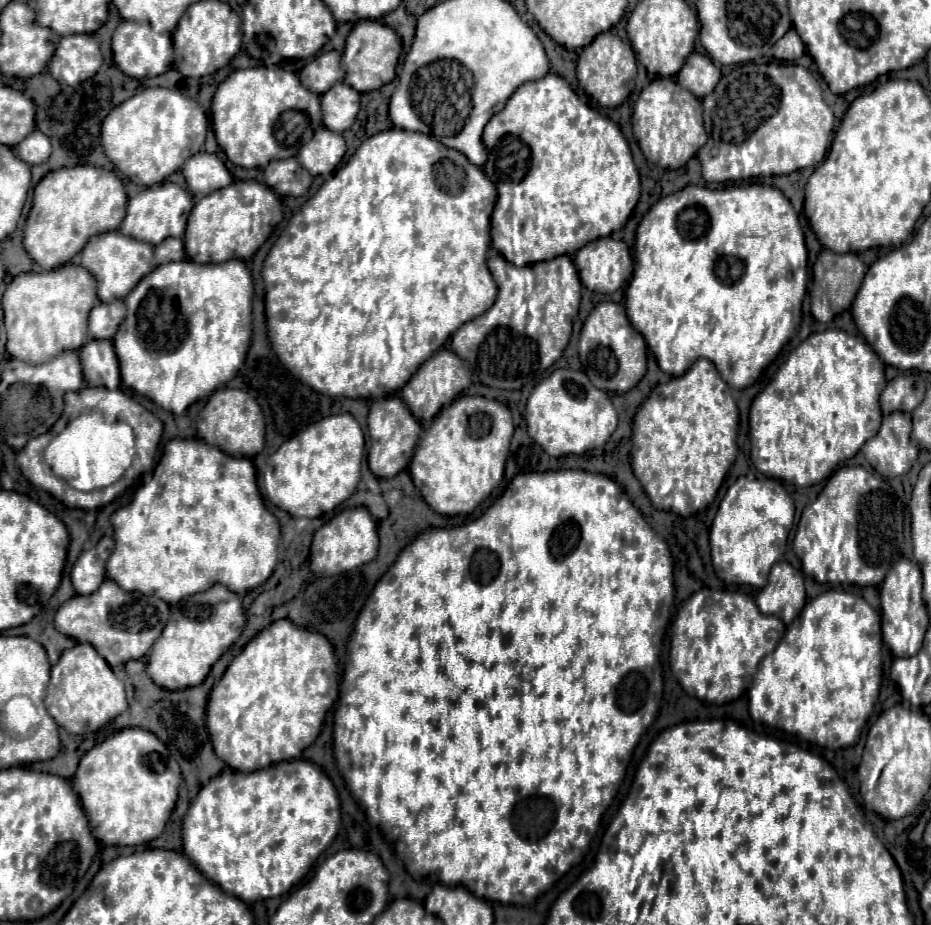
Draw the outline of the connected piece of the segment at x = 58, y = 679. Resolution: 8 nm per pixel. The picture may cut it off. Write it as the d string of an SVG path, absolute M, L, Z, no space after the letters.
M76 644L62 652L58 664L52 668L44 704L56 724L70 734L94 732L128 708L124 683L114 676L108 662L90 644Z

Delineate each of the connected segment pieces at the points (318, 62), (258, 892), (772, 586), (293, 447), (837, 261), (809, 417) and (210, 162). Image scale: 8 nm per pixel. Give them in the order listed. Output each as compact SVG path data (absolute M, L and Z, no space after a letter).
M336 50L322 52L300 70L300 82L314 94L324 94L344 78L342 56Z
M306 760L280 762L256 772L224 770L212 778L194 798L182 824L184 854L224 892L256 902L288 892L314 866L340 828L340 802L332 782Z
M776 562L770 572L768 584L758 592L756 606L764 614L778 616L790 624L806 604L804 578L788 562Z
M352 414L332 415L308 426L304 432L286 440L272 456L274 478L278 488L270 496L272 504L290 516L318 518L344 500L348 500L360 482L360 462L364 454L364 434Z
M822 250L812 270L814 270L814 286L810 292L811 313L818 322L828 323L850 308L850 304L862 284L866 266L862 264L862 260L856 254L834 254L834 252Z
M844 330L810 334L752 402L749 433L752 442L750 458L754 466L762 474L796 486L812 486L828 480L838 464L850 460L862 444L878 432L882 420L878 398L884 384L884 364L862 336L850 336Z
M198 152L186 160L182 174L186 178L188 188L196 196L206 196L214 190L220 190L232 184L232 176L226 170L224 162L216 154Z

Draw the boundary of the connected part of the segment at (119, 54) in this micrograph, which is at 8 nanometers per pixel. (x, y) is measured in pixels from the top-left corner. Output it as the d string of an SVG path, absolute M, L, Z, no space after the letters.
M122 16L120 19L123 20L122 24L116 28L116 32L114 32L114 36L112 36L112 50L114 50L114 62L116 62L116 66L126 74L126 76L132 76L132 78L148 78L148 76L158 76L158 74L164 74L173 63L173 42L172 42L172 32L154 32L152 30L152 26L146 22L146 24L138 24L138 22L134 22L134 20L124 20Z

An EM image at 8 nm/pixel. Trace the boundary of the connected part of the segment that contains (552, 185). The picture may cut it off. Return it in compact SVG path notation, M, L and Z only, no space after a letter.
M554 72L546 74L544 78L540 80L534 80L534 82L524 82L522 86L516 88L516 92L508 98L504 110L500 110L498 114L494 114L494 118L486 124L484 128L484 136L482 136L486 148L488 148L488 162L484 164L484 172L486 176L494 182L496 190L498 190L498 200L496 200L496 206L494 206L494 212L492 212L492 246L512 264L516 266L526 266L526 264L532 264L532 262L542 262L542 260L552 260L556 256L562 256L562 254L576 254L584 244L600 238L600 236L610 236L612 232L624 228L626 220L630 218L638 198L640 198L640 178L638 178L638 170L634 166L634 160L632 160L632 154L630 154L630 148L628 148L628 142L624 140L620 128L610 120L610 118L604 118L602 114L598 114L596 110L592 110L588 104L584 104L576 92L570 88L570 84L562 78L562 76L556 76Z

